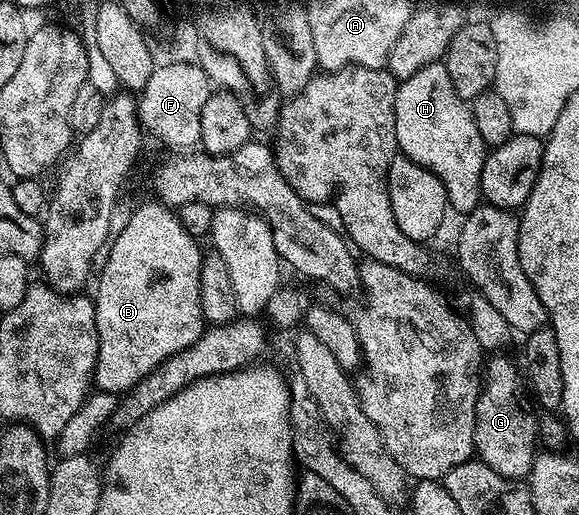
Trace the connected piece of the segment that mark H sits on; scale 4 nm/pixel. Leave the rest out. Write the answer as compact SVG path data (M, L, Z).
M436 62L425 66L421 70L417 70L417 74L413 74L408 80L402 81L395 89L395 137L399 143L399 152L409 157L413 162L417 162L421 166L425 166L435 177L441 182L441 186L445 186L445 194L447 195L447 203L452 209L455 208L459 214L472 212L473 209L479 207L481 197L481 166L483 165L483 157L485 155L485 145L481 134L477 134L477 122L473 122L473 114L469 107L468 101L461 99L457 94L457 90L453 90L453 82L449 82L449 70L446 63Z

